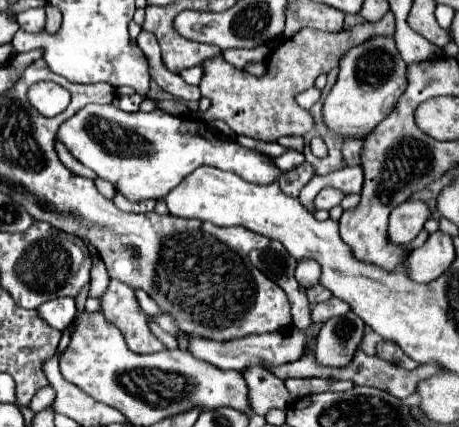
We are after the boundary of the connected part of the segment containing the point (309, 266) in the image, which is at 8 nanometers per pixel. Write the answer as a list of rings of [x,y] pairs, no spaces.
[[[303,258],[297,262],[295,278],[301,286],[315,286],[319,282],[319,276],[321,276],[321,270],[319,270],[317,262],[313,262],[311,258]]]

